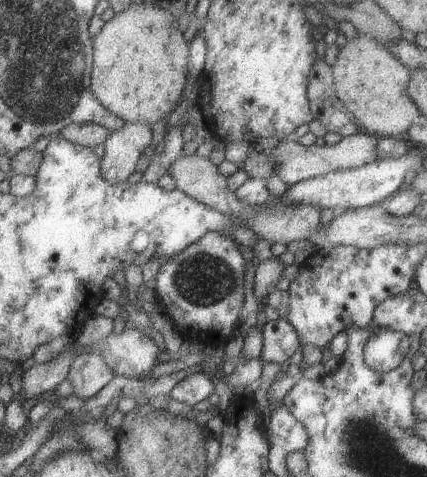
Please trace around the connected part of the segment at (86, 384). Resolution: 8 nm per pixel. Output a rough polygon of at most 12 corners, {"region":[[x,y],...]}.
{"region":[[82,352],[71,364],[73,394],[95,396],[116,376],[100,354]]}

